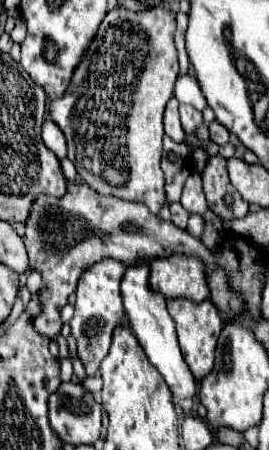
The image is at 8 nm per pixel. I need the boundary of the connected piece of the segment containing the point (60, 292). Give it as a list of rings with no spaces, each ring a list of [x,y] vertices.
[[[67,184],[63,198],[39,198],[37,206],[31,210],[29,222],[25,224],[23,242],[29,252],[31,268],[39,270],[43,276],[43,312],[35,316],[35,330],[47,338],[59,336],[63,326],[61,308],[67,304],[69,294],[75,292],[79,276],[103,258],[113,258],[127,266],[153,258],[167,258],[171,254],[199,258],[205,264],[211,302],[219,308],[219,312],[223,312],[225,322],[237,320],[247,310],[245,300],[229,286],[229,276],[217,266],[215,254],[205,248],[201,240],[191,236],[187,230],[181,230],[175,224],[151,214],[141,202],[99,196],[85,184]]]

